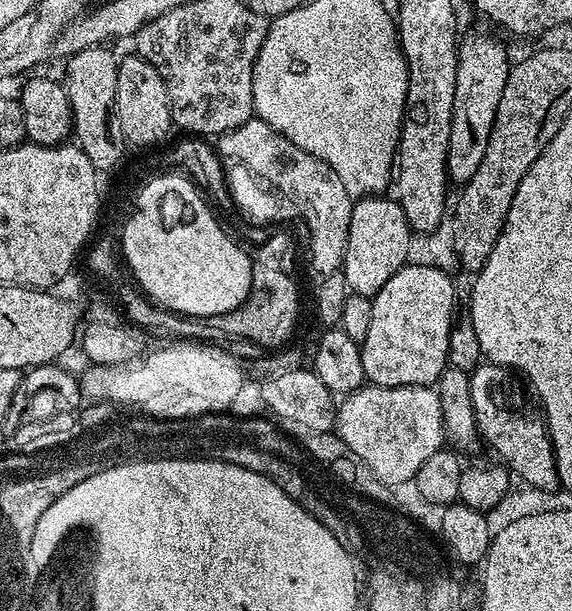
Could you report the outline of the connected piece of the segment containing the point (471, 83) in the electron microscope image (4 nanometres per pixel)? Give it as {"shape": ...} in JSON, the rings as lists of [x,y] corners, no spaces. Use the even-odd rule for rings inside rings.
{"shape":[[[473,32],[470,36],[460,37],[455,70],[455,102],[451,110],[451,142],[447,146],[447,168],[454,185],[464,186],[475,170],[479,170],[479,162],[483,162],[483,153],[491,138],[491,126],[495,126],[499,98],[503,98],[503,86],[507,86],[510,67],[509,52],[499,37],[489,32]]]}

